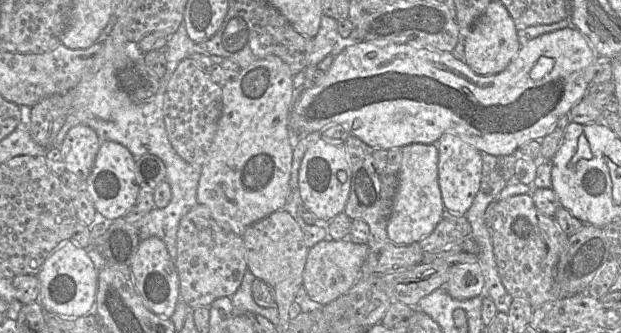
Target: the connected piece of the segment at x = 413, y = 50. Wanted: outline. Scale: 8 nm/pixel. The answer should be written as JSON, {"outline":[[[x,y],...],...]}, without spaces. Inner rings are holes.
{"outline":[[[563,28],[544,33],[529,40],[525,45],[521,45],[517,55],[503,71],[492,75],[476,73],[465,61],[454,57],[452,52],[409,44],[375,45],[368,41],[358,41],[346,47],[335,57],[325,77],[320,82],[301,93],[290,114],[290,130],[295,137],[297,134],[320,132],[329,125],[338,124],[345,127],[350,134],[356,136],[367,145],[379,149],[401,149],[412,143],[436,144],[443,134],[450,133],[459,136],[480,152],[491,155],[516,154],[516,151],[525,143],[531,140],[543,139],[552,130],[557,121],[562,116],[569,114],[572,107],[586,96],[590,85],[585,79],[585,74],[596,57],[597,53],[577,28]]]}

